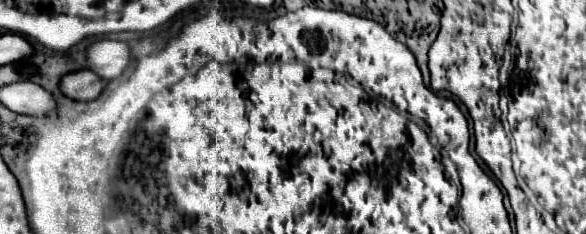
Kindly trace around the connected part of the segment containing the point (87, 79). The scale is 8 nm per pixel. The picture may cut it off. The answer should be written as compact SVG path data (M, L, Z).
M80 70L66 74L60 82L60 90L74 100L96 100L106 88L106 80L92 70Z

